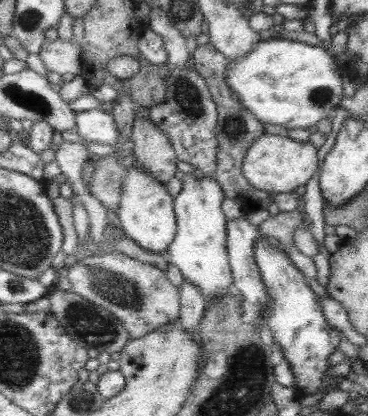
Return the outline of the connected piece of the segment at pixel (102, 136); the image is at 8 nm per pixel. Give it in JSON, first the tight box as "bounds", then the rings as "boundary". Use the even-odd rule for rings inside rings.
{"bounds":[76,110,119,147],"boundary":[[[86,110],[76,113],[77,132],[85,141],[114,147],[118,144],[119,132],[110,112]]]}

